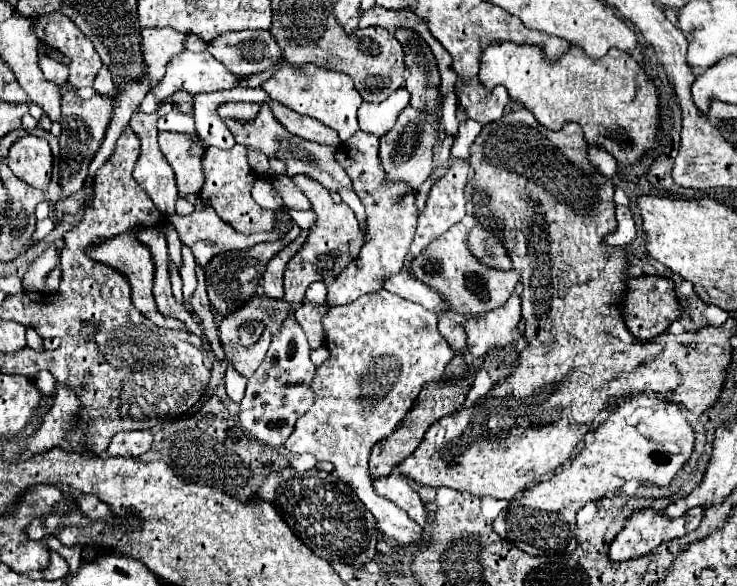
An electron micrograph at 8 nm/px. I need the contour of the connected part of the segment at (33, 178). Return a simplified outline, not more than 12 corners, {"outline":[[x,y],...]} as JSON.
{"outline":[[46,138],[10,146],[8,166],[46,192],[54,166]]}

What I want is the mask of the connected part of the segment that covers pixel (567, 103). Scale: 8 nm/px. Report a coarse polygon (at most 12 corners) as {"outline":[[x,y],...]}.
{"outline":[[492,44],[480,82],[542,126],[576,122],[618,166],[664,138],[660,94],[620,50],[556,62]]}

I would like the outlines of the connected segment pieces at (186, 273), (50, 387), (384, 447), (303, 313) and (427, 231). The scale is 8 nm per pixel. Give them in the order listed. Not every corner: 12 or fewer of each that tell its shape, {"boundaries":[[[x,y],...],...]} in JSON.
{"boundaries":[[[182,248],[180,278],[184,298],[196,290],[194,256],[190,248]],[[46,370],[38,372],[36,384],[50,400],[56,380]],[[426,384],[388,438],[374,444],[370,478],[390,476],[424,432],[462,408],[462,384]],[[302,302],[294,310],[312,348],[324,344],[326,306]],[[452,162],[430,190],[404,258],[418,254],[466,214],[470,162]]]}

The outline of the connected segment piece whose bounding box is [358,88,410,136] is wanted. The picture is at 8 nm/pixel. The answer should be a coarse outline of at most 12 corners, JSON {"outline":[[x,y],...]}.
{"outline":[[398,88],[380,104],[358,108],[360,130],[386,134],[410,92]]}

